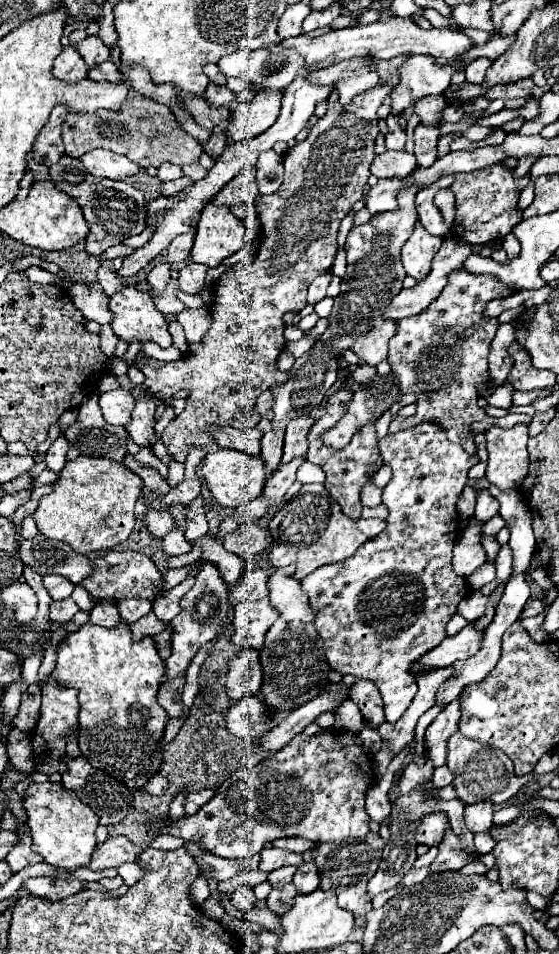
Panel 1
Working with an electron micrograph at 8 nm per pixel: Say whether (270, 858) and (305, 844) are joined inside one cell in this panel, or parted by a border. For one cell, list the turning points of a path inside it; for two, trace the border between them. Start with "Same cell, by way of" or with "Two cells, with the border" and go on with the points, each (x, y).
Two cells, with the border (273, 847), (276, 847), (277, 849), (292, 851), (298, 854), (303, 854)

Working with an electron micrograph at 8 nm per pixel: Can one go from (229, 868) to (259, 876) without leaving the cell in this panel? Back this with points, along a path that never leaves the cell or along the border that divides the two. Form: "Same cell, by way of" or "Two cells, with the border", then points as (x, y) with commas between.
Two cells, with the border (220, 882), (236, 877), (239, 873), (241, 873), (241, 871), (257, 870), (258, 868)

